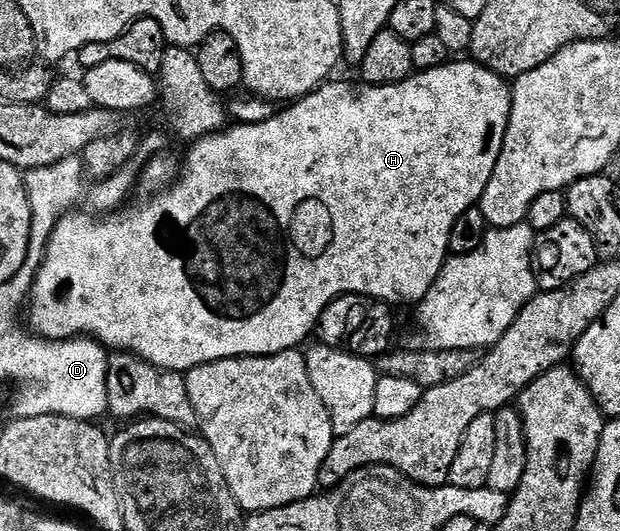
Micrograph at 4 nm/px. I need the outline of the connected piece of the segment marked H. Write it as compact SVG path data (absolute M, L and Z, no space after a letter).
M464 59L449 60L447 65L434 67L425 73L413 72L412 76L397 85L366 85L363 83L351 85L348 81L329 80L321 85L315 93L307 93L299 101L281 108L284 109L281 113L279 110L273 117L262 123L254 123L253 125L236 123L233 124L233 129L224 127L217 132L209 133L208 136L200 137L198 140L191 142L189 149L192 150L189 151L188 158L184 161L184 169L182 165L175 182L169 185L167 189L149 196L152 198L141 209L134 211L125 208L123 211L112 211L104 215L108 217L100 217L97 221L90 214L80 213L81 211L65 213L64 217L54 227L52 237L48 241L48 250L44 253L44 261L41 263L36 281L32 285L30 294L32 314L29 317L27 314L26 317L31 332L35 333L37 337L44 338L45 341L69 341L71 337L90 337L93 341L100 342L101 345L109 350L134 353L137 357L141 357L144 361L149 361L151 365L156 365L160 369L171 369L173 373L185 374L188 370L199 365L209 365L211 361L221 361L231 357L269 357L287 349L303 346L303 341L311 333L313 336L314 330L319 326L320 316L324 314L328 304L334 298L345 293L356 293L359 297L372 297L375 301L383 301L392 307L397 307L396 305L415 306L430 291L430 287L434 287L445 261L450 256L448 244L450 243L450 231L454 227L454 223L458 223L458 219L466 210L479 206L480 196L486 191L486 183L490 183L490 175L494 175L494 167L498 163L498 155L502 151L502 143L504 142L506 127L510 119L512 91L509 82L505 78L499 77L492 69L487 69L485 65L478 65L471 59L460 60Z

